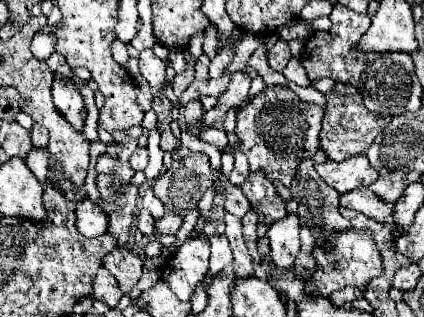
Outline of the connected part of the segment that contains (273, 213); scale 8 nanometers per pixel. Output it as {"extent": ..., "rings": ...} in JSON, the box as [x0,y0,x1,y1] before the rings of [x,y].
{"extent":[244,190,288,236],"rings":[[[244,190],[244,196],[250,200],[252,210],[258,214],[258,236],[264,236],[272,222],[288,214],[286,204],[276,194],[276,190]]]}

